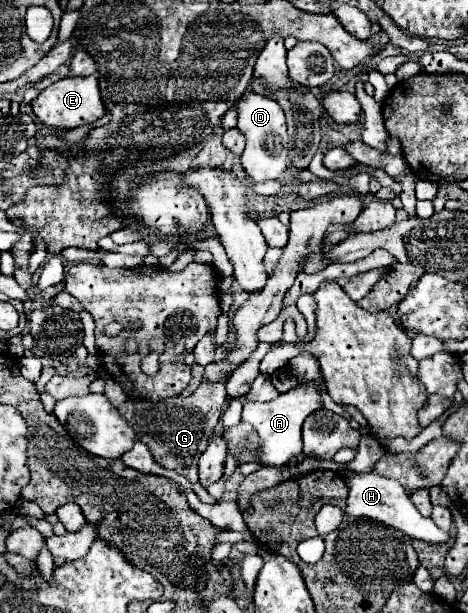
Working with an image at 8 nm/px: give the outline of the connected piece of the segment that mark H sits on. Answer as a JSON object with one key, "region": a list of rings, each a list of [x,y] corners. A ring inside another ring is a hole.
{"region":[[[353,474],[345,478],[347,488],[349,488],[349,496],[347,496],[347,508],[345,512],[349,516],[355,518],[373,518],[379,522],[385,522],[391,528],[397,528],[405,534],[409,534],[411,538],[429,542],[429,544],[439,544],[439,542],[449,542],[449,534],[439,530],[437,524],[431,518],[423,518],[419,514],[419,510],[415,508],[415,504],[411,502],[409,494],[405,492],[405,488],[391,478],[379,476],[379,474]]]}

